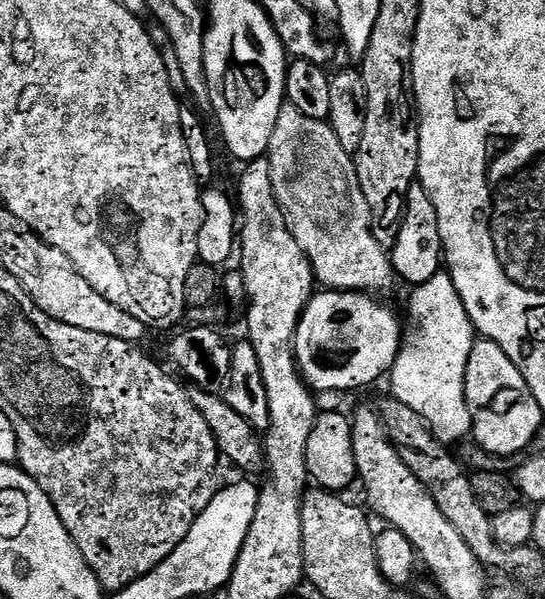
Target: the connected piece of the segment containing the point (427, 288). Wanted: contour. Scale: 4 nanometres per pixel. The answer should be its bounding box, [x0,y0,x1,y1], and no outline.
[389,272,477,444]

